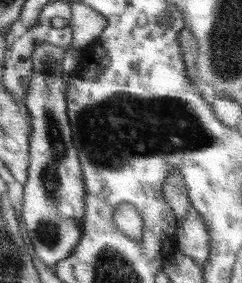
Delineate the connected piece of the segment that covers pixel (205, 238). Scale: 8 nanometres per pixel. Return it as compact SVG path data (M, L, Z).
M194 209L176 223L177 250L191 257L200 267L208 261L209 234L204 218Z

